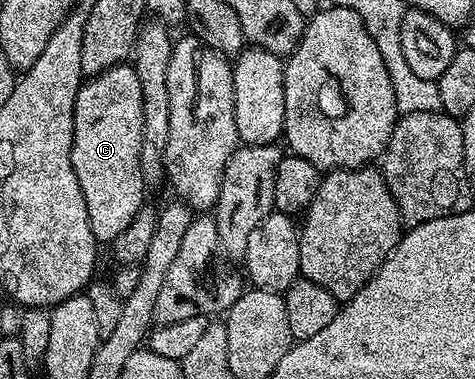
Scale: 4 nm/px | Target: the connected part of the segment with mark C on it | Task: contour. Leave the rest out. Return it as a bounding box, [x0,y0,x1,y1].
[72,63,146,242]

